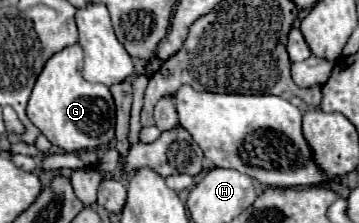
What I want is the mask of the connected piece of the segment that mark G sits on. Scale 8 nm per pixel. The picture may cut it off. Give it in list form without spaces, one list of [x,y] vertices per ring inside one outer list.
[[[70,45],[46,61],[28,101],[30,121],[48,137],[52,145],[64,151],[84,151],[108,145],[114,139],[114,99],[106,85],[90,83],[78,71],[82,69],[80,45]]]

